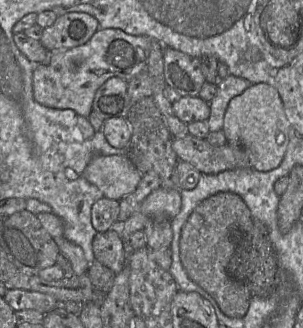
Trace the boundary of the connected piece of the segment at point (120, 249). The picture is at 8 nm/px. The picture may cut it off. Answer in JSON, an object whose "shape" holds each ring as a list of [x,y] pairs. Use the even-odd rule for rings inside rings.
{"shape":[[[118,228],[96,233],[92,248],[95,260],[111,269],[116,275],[127,265],[127,255],[133,251],[119,234]]]}

